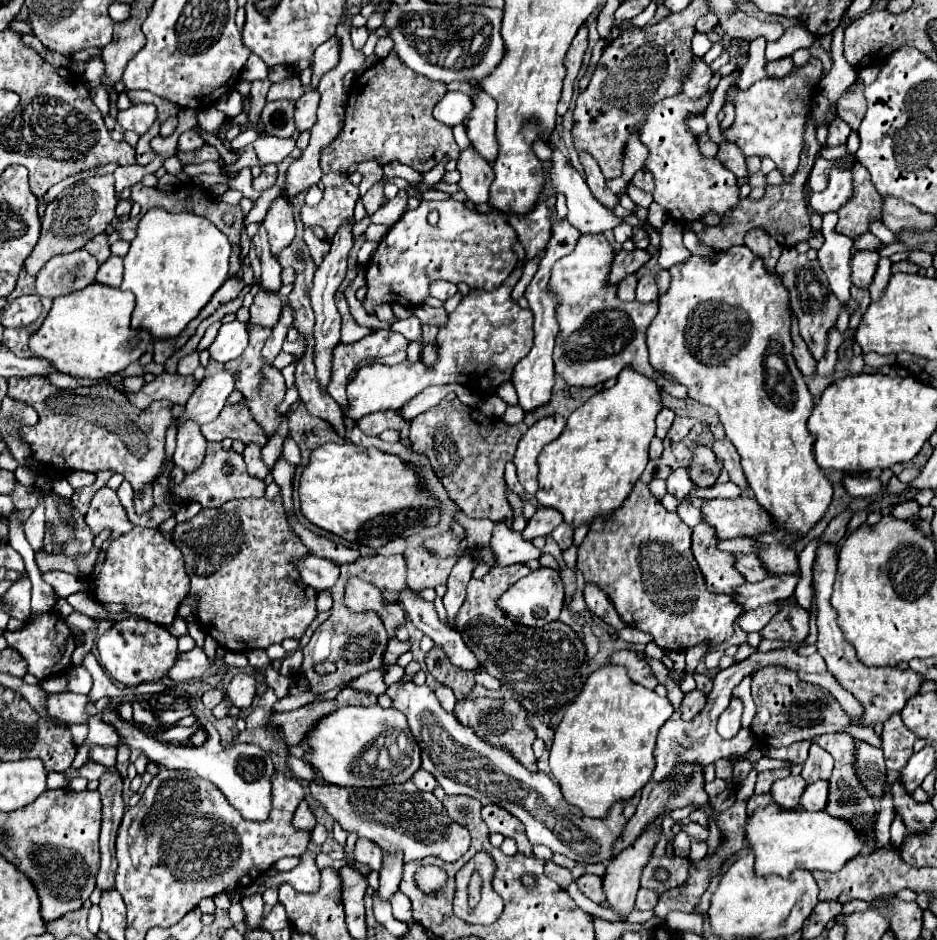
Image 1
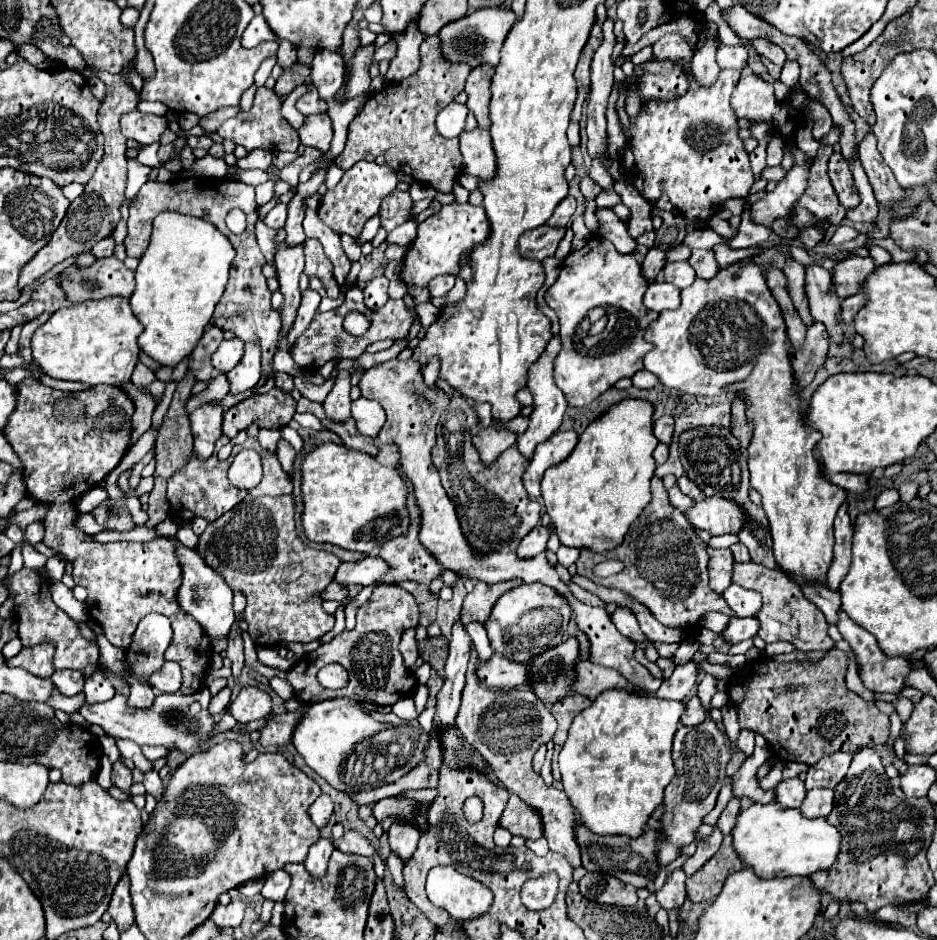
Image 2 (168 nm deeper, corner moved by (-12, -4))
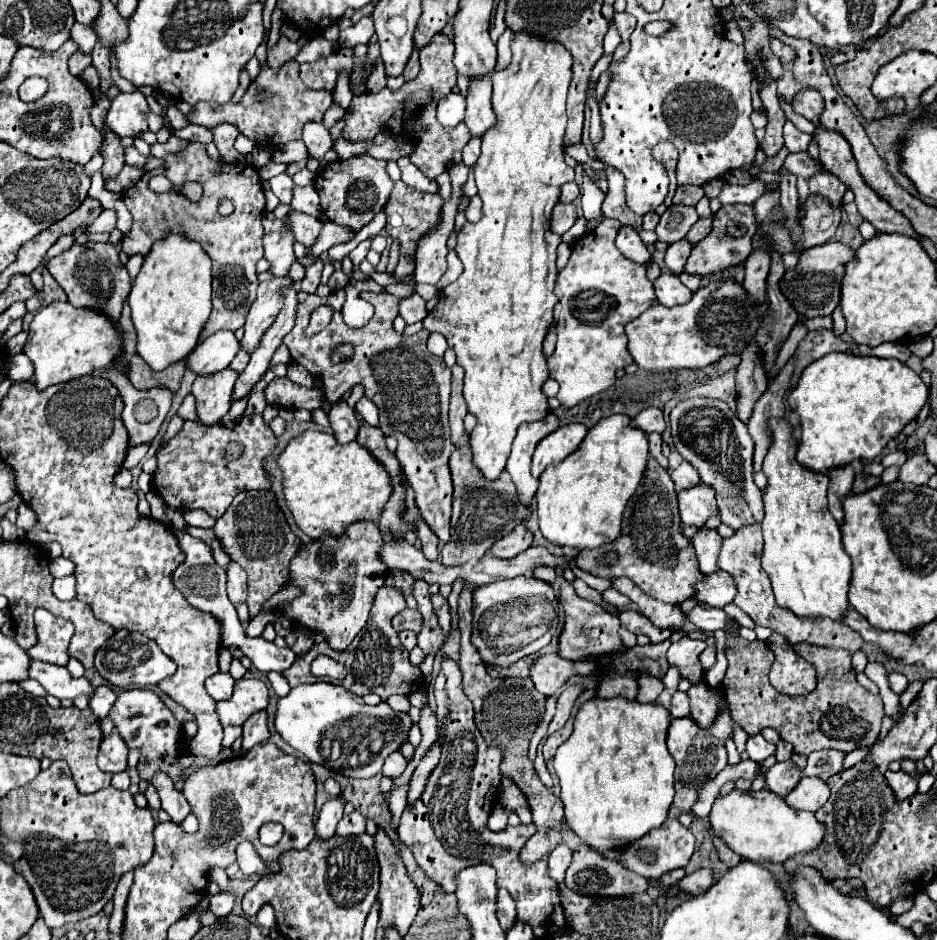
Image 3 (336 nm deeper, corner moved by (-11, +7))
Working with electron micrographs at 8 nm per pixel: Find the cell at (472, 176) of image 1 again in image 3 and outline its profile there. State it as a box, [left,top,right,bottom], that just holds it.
[465,77,495,137]

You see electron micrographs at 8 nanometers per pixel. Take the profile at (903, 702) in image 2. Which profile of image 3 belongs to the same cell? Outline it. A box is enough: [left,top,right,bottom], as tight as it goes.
[887,671,909,693]

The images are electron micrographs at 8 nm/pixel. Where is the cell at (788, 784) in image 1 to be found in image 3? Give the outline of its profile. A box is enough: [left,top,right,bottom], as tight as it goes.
[765,761,801,797]

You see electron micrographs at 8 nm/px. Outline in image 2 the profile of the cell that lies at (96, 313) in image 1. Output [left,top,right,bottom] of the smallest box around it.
[32,296,142,386]

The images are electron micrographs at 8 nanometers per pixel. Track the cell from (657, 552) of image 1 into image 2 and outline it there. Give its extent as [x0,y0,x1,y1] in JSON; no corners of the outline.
[576,476,732,640]

